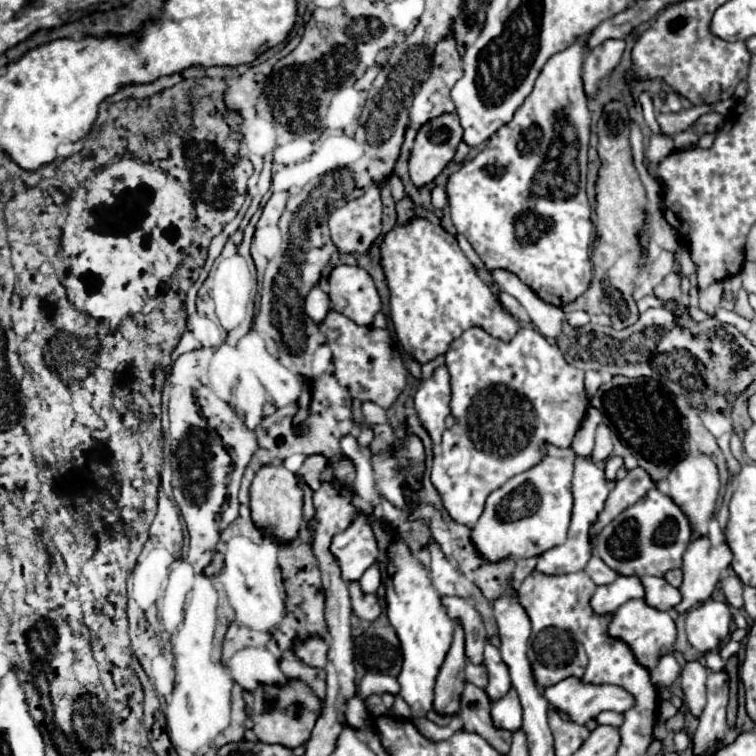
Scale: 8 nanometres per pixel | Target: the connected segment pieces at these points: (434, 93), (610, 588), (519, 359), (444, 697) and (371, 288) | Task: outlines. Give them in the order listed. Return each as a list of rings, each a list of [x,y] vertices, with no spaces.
[[[446,36],[442,42],[438,42],[434,50],[432,72],[428,80],[414,96],[414,104],[410,108],[410,124],[414,130],[418,130],[430,118],[454,112],[450,90],[460,76],[462,76],[462,58],[456,50],[454,38]]]
[[[618,576],[616,582],[598,586],[596,592],[592,594],[590,604],[596,614],[612,616],[616,608],[620,608],[624,602],[628,602],[630,598],[642,598],[642,596],[644,596],[644,588],[638,576]]]
[[[524,326],[510,342],[492,338],[482,328],[470,328],[450,344],[446,352],[446,368],[450,374],[450,410],[456,424],[442,436],[438,454],[432,460],[430,480],[442,498],[450,518],[472,528],[482,514],[484,500],[490,492],[500,488],[508,478],[536,466],[544,456],[542,444],[568,448],[584,414],[588,410],[588,396],[584,390],[584,372],[566,362],[560,348],[550,344],[540,332]]]
[[[456,624],[454,642],[446,654],[444,664],[436,676],[434,684],[434,710],[440,716],[456,716],[460,694],[464,690],[464,668],[466,668],[466,654],[464,654],[464,634],[462,628]]]
[[[336,266],[328,276],[328,298],[332,310],[360,326],[370,326],[382,306],[370,274],[360,266]]]

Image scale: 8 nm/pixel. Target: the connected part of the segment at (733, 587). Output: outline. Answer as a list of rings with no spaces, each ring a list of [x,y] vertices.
[[[736,576],[722,578],[722,592],[724,592],[724,596],[726,596],[726,602],[728,602],[730,606],[738,608],[738,610],[740,610],[740,608],[744,608],[742,590],[744,590],[744,586],[742,586],[740,578],[736,578]]]

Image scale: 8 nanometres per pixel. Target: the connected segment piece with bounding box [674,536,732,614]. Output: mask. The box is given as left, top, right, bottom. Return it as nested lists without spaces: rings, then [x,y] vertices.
[[[706,536],[694,540],[684,552],[684,580],[678,586],[682,600],[680,604],[676,604],[674,610],[682,614],[700,602],[706,602],[712,596],[716,582],[720,580],[720,572],[728,568],[730,562],[732,552],[726,546],[726,542],[718,548],[712,548]]]

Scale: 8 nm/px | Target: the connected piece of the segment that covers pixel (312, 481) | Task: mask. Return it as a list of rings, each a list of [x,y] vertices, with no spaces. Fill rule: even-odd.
[[[308,456],[306,460],[304,460],[304,464],[302,464],[302,468],[298,470],[298,476],[300,476],[300,480],[306,484],[306,486],[310,486],[314,492],[316,492],[316,488],[322,484],[322,480],[320,480],[320,472],[324,470],[324,466],[326,466],[326,460],[324,460],[324,456]]]

